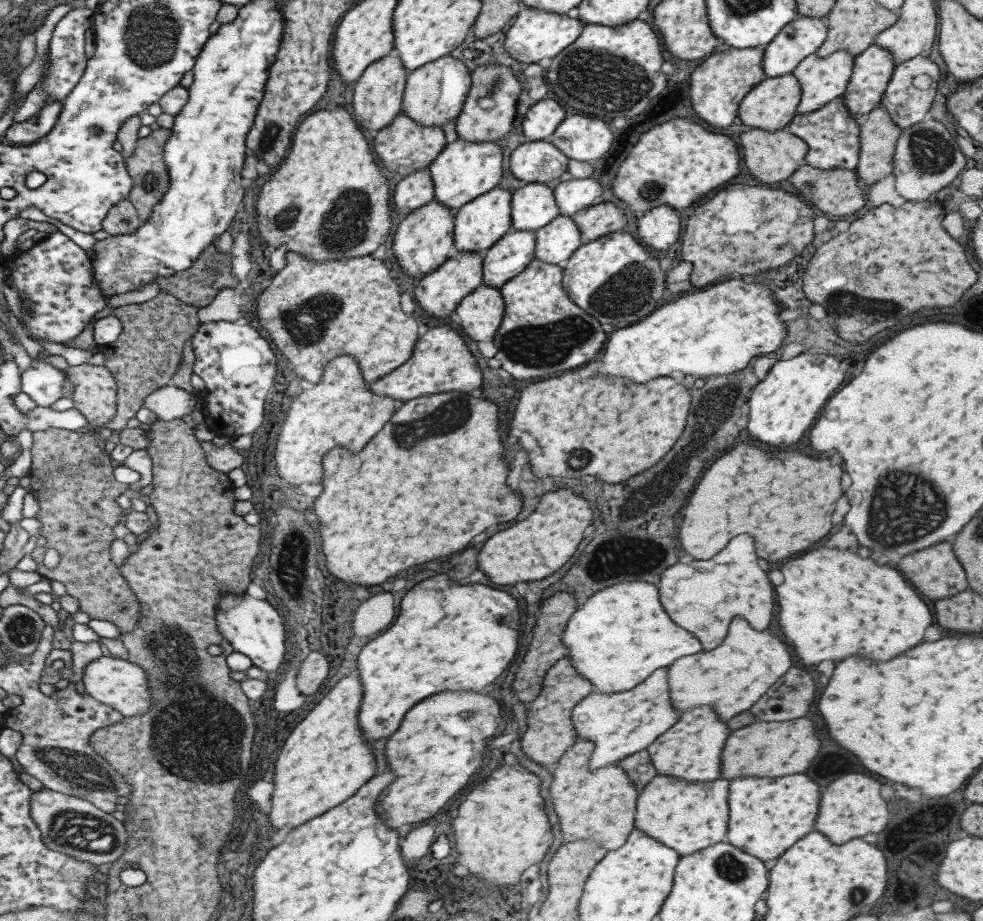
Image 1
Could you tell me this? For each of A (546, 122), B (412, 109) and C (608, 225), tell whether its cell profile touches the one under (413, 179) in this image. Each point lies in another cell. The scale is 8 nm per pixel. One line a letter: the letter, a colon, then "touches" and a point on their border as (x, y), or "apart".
A: apart
B: apart
C: apart

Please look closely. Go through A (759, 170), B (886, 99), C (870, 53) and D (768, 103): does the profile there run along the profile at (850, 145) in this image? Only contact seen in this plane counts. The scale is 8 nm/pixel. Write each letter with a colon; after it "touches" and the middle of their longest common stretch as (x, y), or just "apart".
A: touches (799, 139)
B: apart
C: touches (847, 111)
D: touches (789, 120)

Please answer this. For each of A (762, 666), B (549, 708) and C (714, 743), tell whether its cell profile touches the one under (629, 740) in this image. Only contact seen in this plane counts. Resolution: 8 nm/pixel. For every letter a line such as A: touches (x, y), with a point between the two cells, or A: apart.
A: touches (668, 693)
B: touches (570, 715)
C: touches (663, 731)

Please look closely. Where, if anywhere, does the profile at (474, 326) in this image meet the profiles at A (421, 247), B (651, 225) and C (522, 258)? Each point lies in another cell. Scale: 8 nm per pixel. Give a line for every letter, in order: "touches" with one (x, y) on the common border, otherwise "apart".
A: apart
B: apart
C: touches (489, 286)

